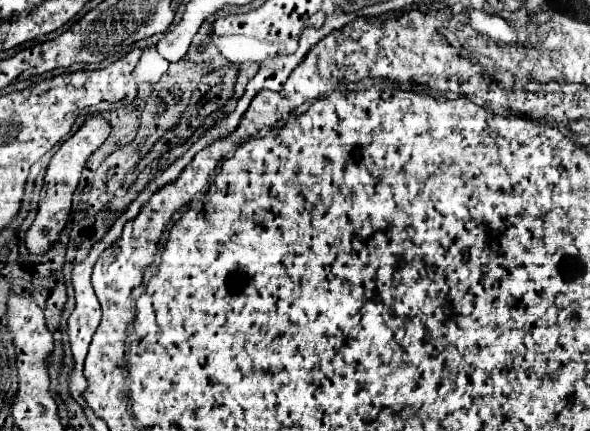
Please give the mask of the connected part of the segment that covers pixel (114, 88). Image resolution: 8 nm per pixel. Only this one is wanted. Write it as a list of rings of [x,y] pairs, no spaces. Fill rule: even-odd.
[[[133,48],[127,56],[123,56],[121,60],[113,62],[111,66],[103,68],[103,70],[85,70],[85,72],[73,72],[67,74],[67,82],[71,82],[71,86],[75,86],[75,90],[79,90],[79,98],[83,98],[83,106],[97,106],[99,102],[121,102],[121,100],[129,100],[129,104],[133,102],[133,98],[137,96],[137,84],[133,80],[133,70],[141,58],[141,48]]]

